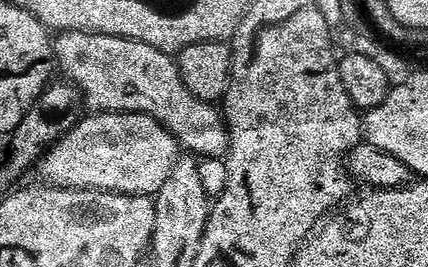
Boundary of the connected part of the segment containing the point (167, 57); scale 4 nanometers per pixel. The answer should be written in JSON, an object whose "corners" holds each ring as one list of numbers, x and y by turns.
{"corners":[[63,32,54,41,61,75,82,91,91,113,138,112,151,116,174,135,187,153,198,158,221,157,228,147,228,129,221,111,209,100,196,98,184,82,173,55,144,42,91,32]]}

